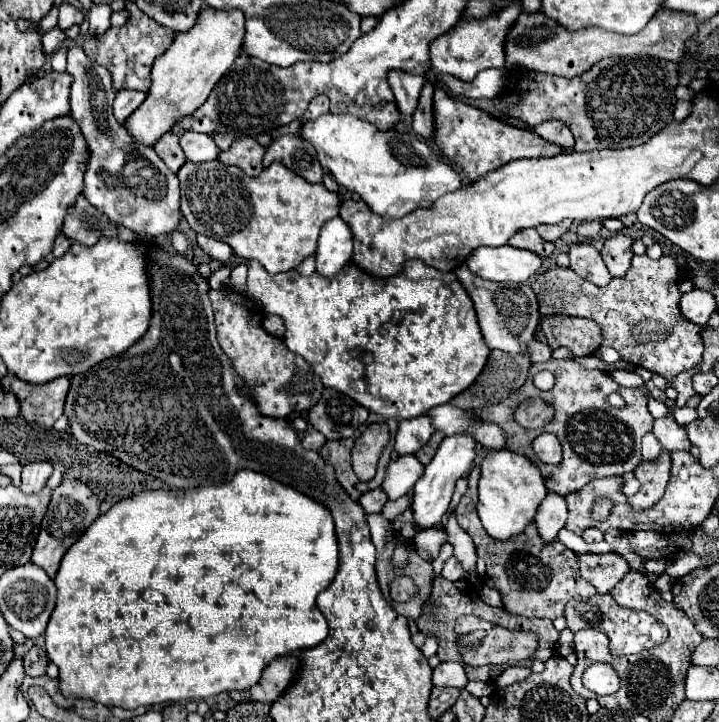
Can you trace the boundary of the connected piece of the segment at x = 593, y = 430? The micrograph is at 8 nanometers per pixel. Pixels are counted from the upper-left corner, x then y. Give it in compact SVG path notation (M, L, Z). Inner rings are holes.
M553 359L531 365L525 385L517 393L513 393L513 397L509 397L507 401L501 401L497 405L487 405L485 409L481 409L479 417L483 421L501 425L509 437L507 449L527 455L535 463L535 453L531 443L537 435L533 435L533 431L519 427L513 419L513 411L517 409L517 405L529 397L541 397L555 407L555 417L549 423L549 433L555 433L559 437L563 447L563 461L555 467L547 467L545 463L537 465L551 493L567 497L569 493L579 491L583 485L587 485L593 479L625 475L641 463L641 437L653 429L655 419L647 409L647 397L639 389L623 389L613 381L609 373L587 371L571 361ZM543 369L549 369L555 375L555 387L551 391L539 391L533 385L533 377ZM613 391L619 391L619 395L627 403L625 407L615 409L607 403L607 395Z

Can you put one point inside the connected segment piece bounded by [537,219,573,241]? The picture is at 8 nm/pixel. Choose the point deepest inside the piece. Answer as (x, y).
(549, 232)

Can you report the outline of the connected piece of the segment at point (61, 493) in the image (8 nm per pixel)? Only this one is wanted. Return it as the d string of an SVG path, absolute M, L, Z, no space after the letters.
M65 477L63 483L53 491L53 499L49 503L49 509L47 509L45 517L43 517L41 531L39 531L37 543L33 547L31 563L41 567L53 579L57 569L59 569L59 563L61 563L63 555L67 553L67 549L87 531L87 527L97 517L99 517L99 499L97 499L97 495L87 485L83 485L81 481Z

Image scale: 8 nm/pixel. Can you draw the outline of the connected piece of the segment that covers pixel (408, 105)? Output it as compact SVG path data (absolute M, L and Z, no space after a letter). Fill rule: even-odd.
M391 69L387 73L387 81L389 81L389 87L395 95L399 111L403 115L411 117L415 107L417 107L417 99L419 99L419 93L421 93L421 87L423 87L425 79L421 75L409 75L405 71Z

